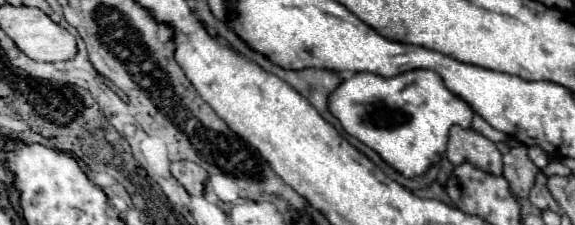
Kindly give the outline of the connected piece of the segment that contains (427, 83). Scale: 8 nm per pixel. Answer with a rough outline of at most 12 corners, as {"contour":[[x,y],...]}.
{"contour":[[356,73],[328,97],[342,129],[404,177],[474,111],[440,75]]}

